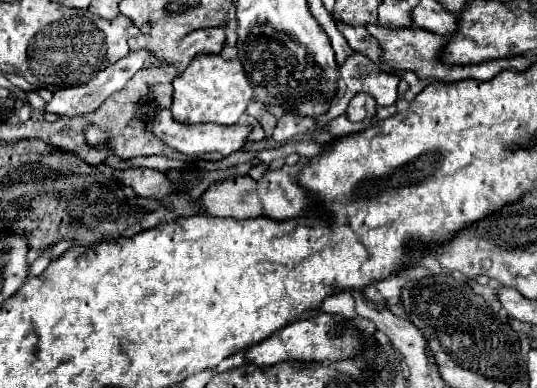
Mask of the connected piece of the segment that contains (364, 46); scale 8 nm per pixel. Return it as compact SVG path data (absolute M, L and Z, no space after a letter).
M338 22L336 26L338 26L338 30L342 32L342 36L348 40L348 44L350 44L352 50L358 50L358 52L366 54L366 56L372 58L376 64L380 64L380 62L378 62L378 58L380 58L380 48L378 48L376 40L370 38L370 34L364 30L364 26L348 26L348 24L342 24L342 22Z

